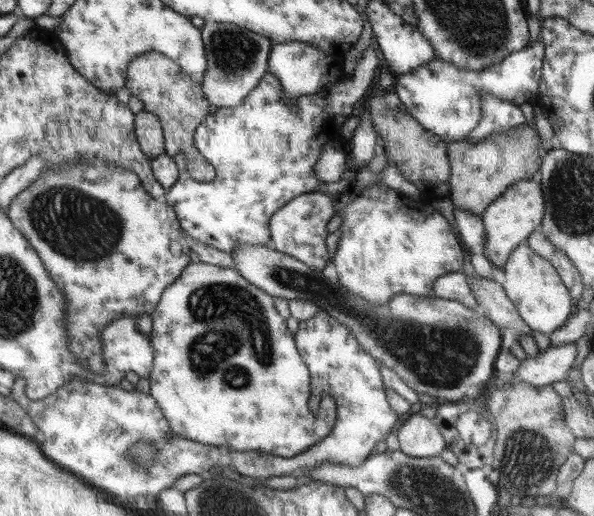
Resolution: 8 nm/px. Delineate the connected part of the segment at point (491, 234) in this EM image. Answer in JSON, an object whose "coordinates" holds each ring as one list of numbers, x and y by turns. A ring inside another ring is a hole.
{"coordinates":[[520,180,512,184,496,202,491,204,483,214,480,214,485,227,484,255,501,270,494,280,502,284,505,263,521,243,526,242,526,238,540,226,547,211,547,201,544,199,543,186,540,182]]}

